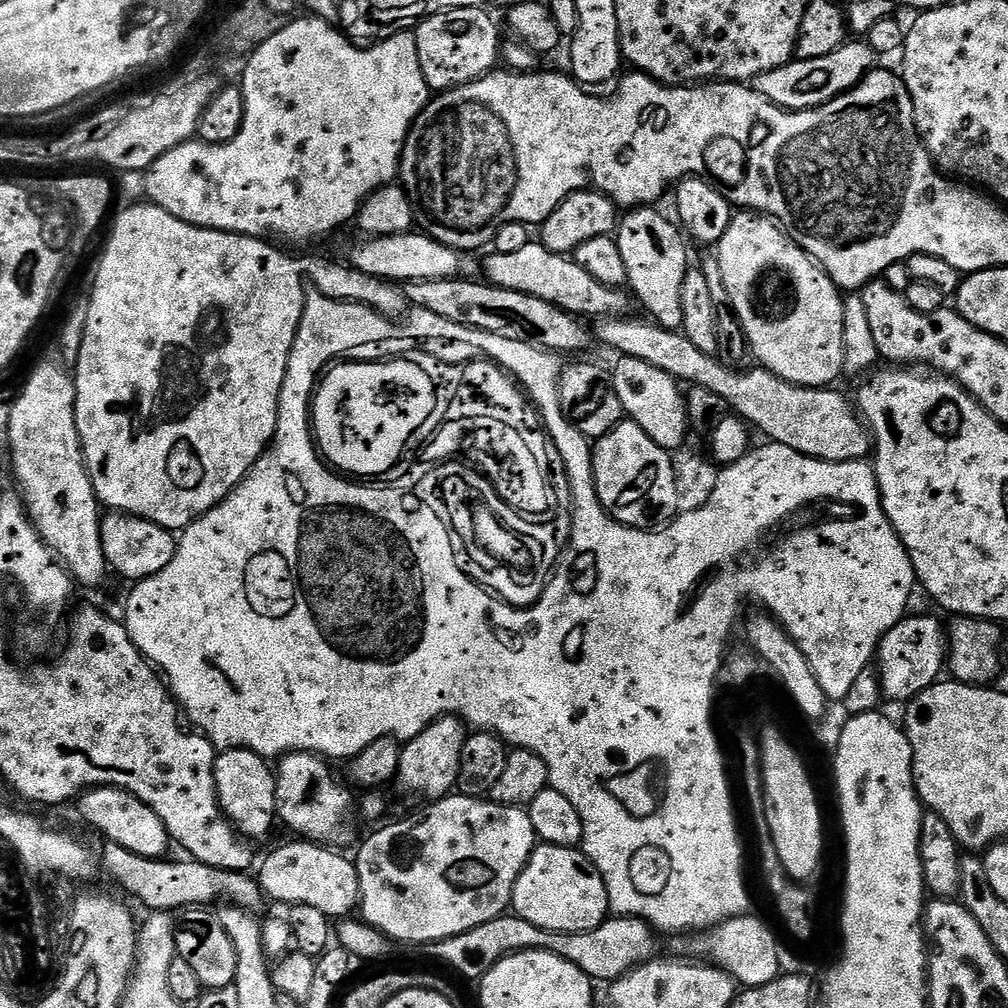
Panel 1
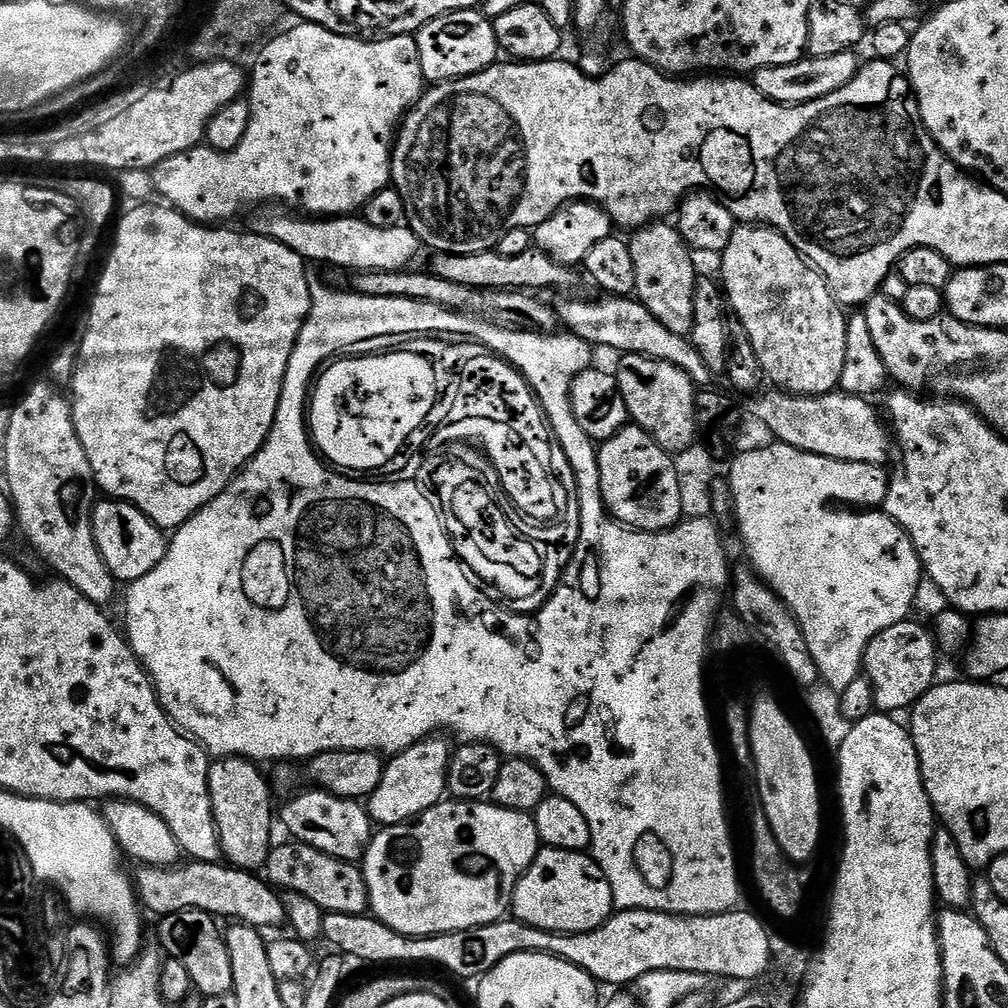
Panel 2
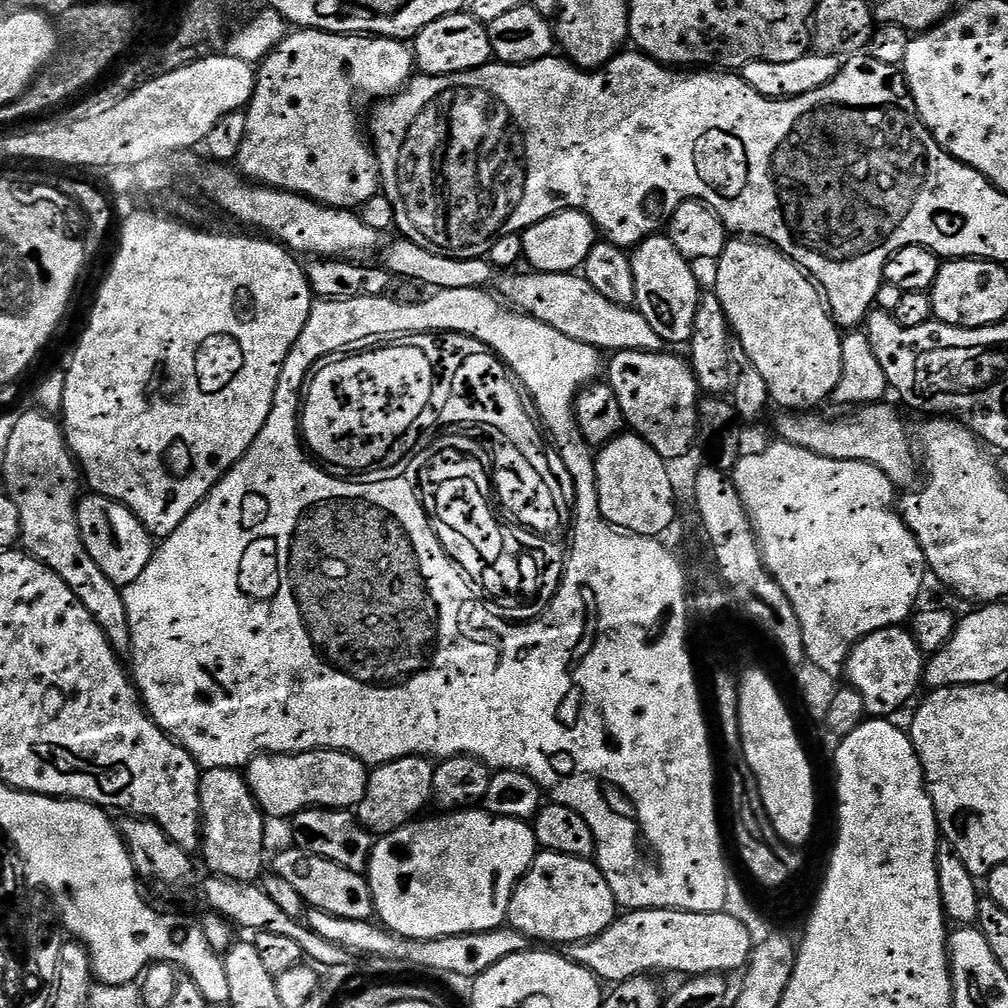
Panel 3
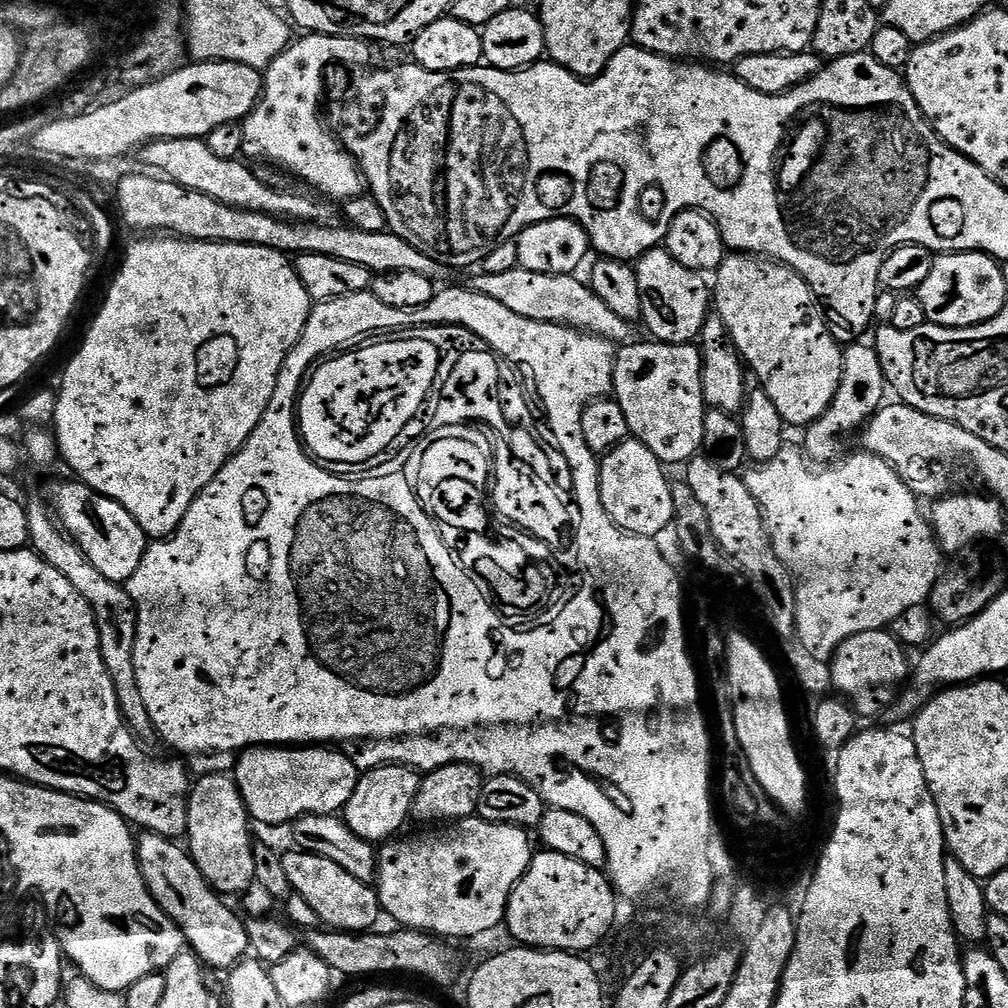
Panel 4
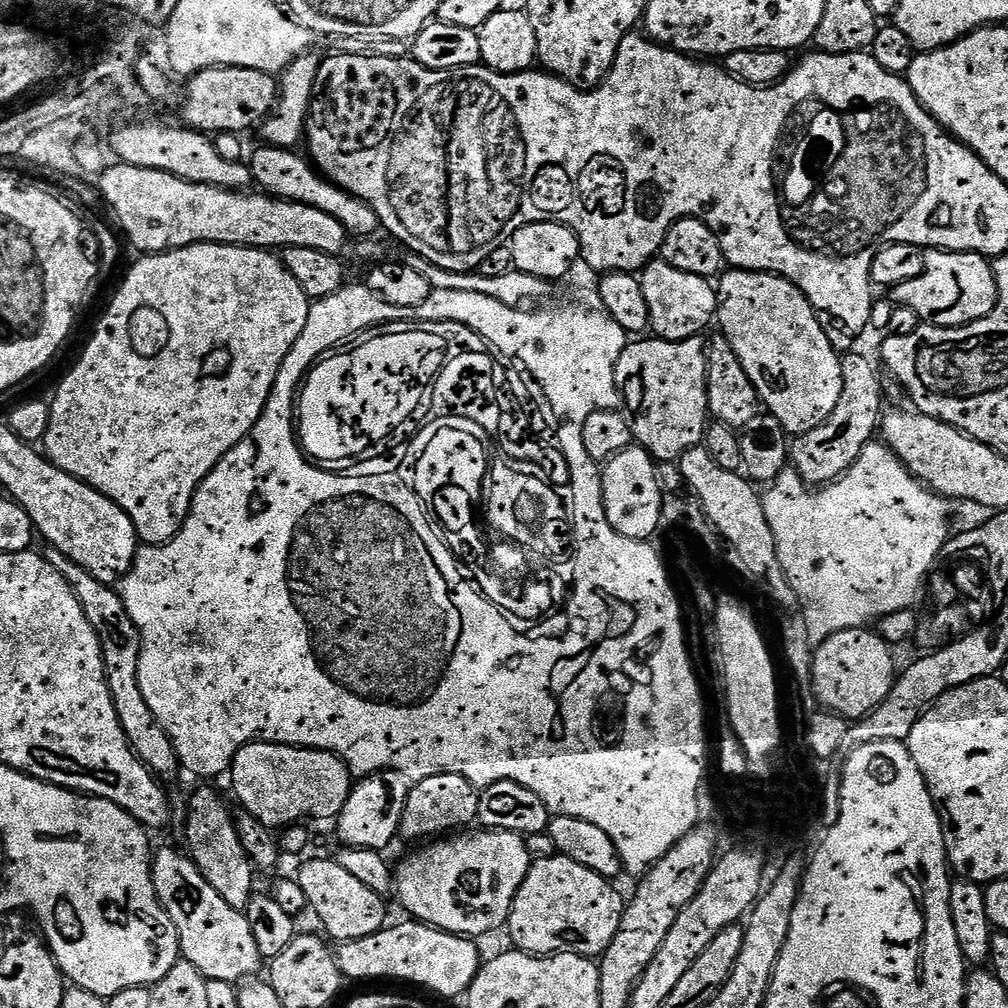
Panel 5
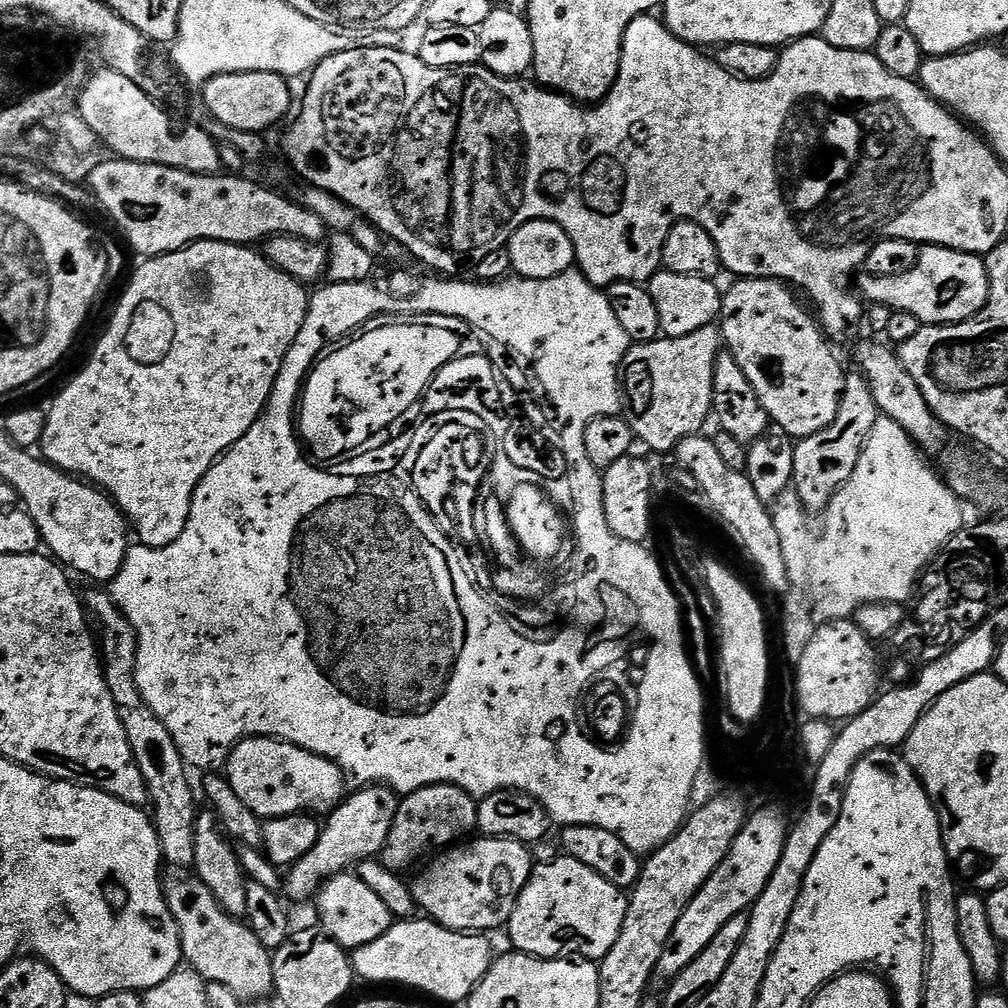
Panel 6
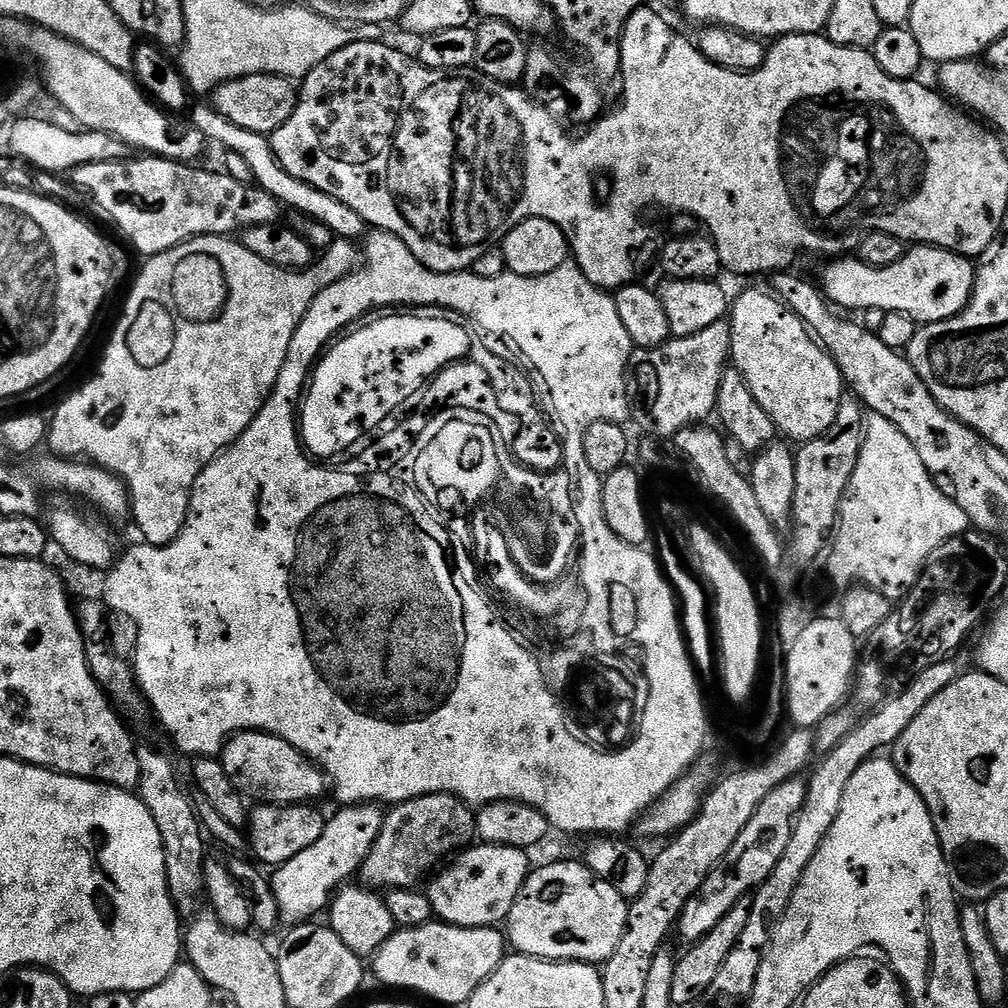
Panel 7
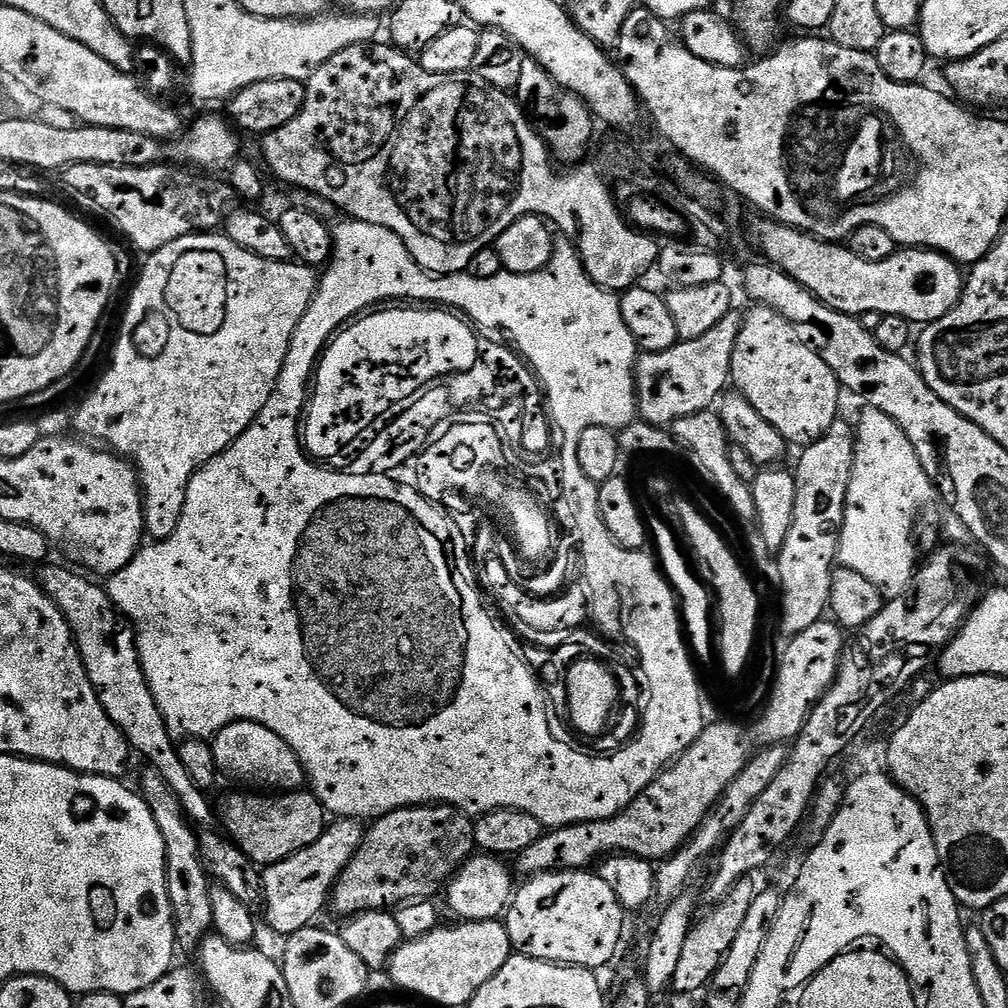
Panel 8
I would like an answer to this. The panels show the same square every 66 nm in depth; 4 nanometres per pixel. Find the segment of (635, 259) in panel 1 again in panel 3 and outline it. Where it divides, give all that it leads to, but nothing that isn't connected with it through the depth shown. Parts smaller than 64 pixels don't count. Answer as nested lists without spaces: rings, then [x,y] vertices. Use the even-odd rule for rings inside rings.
[[[666,234],[647,236],[642,243],[631,249],[630,259],[636,287],[635,307],[639,308],[642,318],[650,322],[665,345],[687,345],[692,339],[702,295],[702,287],[696,281],[696,272],[692,269],[695,267],[685,256],[678,254],[678,246],[674,246]]]

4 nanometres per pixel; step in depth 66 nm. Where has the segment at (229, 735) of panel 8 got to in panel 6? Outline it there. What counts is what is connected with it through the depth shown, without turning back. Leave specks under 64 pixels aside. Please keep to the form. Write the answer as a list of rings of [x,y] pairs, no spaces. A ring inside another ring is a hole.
[[[250,736],[228,756],[226,775],[234,794],[265,821],[283,816],[332,813],[346,798],[346,777],[334,762],[284,740]]]

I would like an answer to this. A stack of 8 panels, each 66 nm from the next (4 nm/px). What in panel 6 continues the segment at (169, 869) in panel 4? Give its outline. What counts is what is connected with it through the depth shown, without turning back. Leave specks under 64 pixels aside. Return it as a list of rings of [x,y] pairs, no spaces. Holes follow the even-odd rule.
[[[172,874],[163,881],[164,896],[168,900],[168,908],[180,931],[180,951],[187,967],[197,972],[207,983],[222,983],[238,997],[241,1002],[260,1000],[263,996],[271,997],[272,986],[272,952],[258,942],[251,927],[243,919],[226,914],[222,906],[218,906],[218,898],[210,894],[203,882],[192,874]]]

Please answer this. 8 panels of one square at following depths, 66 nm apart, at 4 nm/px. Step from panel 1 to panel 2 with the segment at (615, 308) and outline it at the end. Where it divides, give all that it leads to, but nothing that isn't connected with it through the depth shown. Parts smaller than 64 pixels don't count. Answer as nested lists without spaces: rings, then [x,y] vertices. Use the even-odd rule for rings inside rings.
[[[529,250],[517,256],[504,256],[498,251],[479,252],[478,254],[450,254],[437,252],[431,257],[430,271],[446,282],[456,282],[458,286],[471,288],[494,288],[497,290],[536,290],[532,288],[568,288],[576,276],[571,267],[556,263],[544,252]]]

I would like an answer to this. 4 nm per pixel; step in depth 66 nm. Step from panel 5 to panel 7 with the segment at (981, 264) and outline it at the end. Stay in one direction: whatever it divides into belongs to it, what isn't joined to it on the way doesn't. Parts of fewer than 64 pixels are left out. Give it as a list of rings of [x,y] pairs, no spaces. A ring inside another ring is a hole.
[[[912,246],[898,262],[881,268],[863,264],[859,258],[832,258],[825,264],[828,265],[824,268],[822,292],[833,305],[837,304],[837,309],[869,308],[870,311],[880,314],[901,312],[914,318],[920,326],[954,318],[968,305],[968,300],[972,297],[972,287],[976,285],[976,268],[973,261],[967,256],[961,256],[959,252],[950,252],[947,248]]]

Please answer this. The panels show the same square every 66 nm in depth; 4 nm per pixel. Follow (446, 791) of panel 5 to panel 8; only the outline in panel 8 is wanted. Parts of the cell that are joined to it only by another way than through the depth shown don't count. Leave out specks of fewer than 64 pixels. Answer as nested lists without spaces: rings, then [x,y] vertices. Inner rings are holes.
[[[417,804],[415,808],[399,808],[390,814],[371,821],[365,831],[364,841],[350,858],[346,870],[336,880],[330,897],[330,908],[347,918],[358,912],[383,912],[395,910],[402,904],[436,898],[442,889],[473,855],[474,820],[465,812],[459,812],[451,804]]]

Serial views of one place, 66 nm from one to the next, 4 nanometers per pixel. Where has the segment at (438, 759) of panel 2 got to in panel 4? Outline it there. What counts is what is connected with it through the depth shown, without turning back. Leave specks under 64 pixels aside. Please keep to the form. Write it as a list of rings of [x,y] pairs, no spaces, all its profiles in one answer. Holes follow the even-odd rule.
[[[383,764],[380,768],[368,768],[361,775],[358,786],[344,807],[342,819],[360,838],[373,846],[391,841],[404,823],[409,823],[414,800],[419,794],[421,773],[405,764]]]

